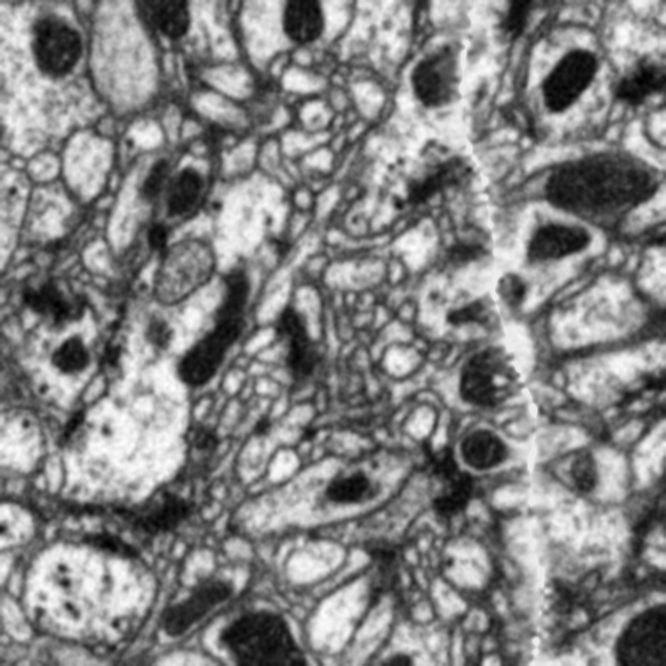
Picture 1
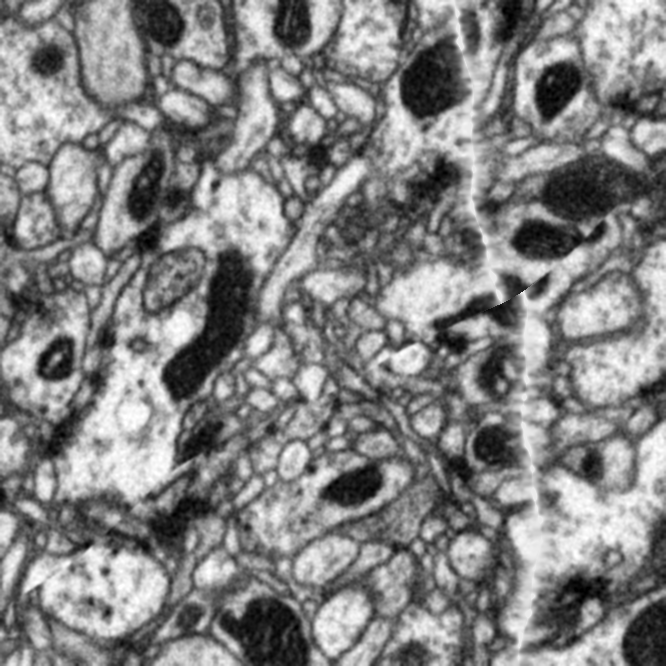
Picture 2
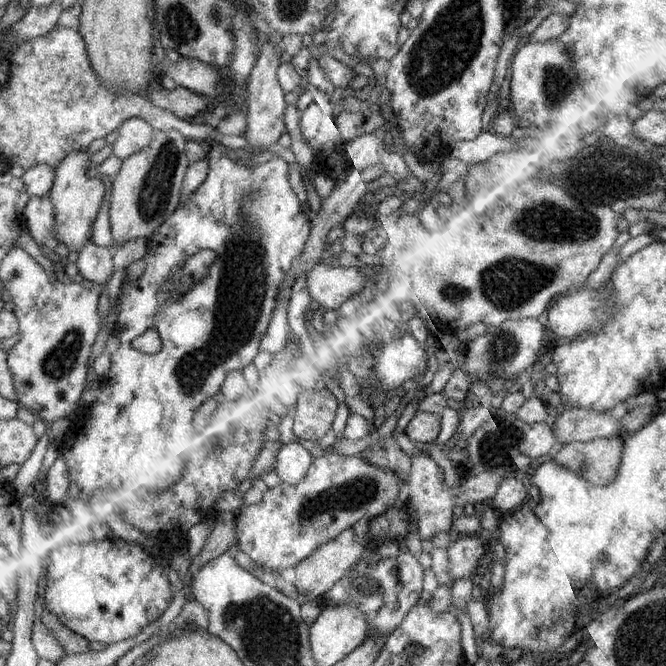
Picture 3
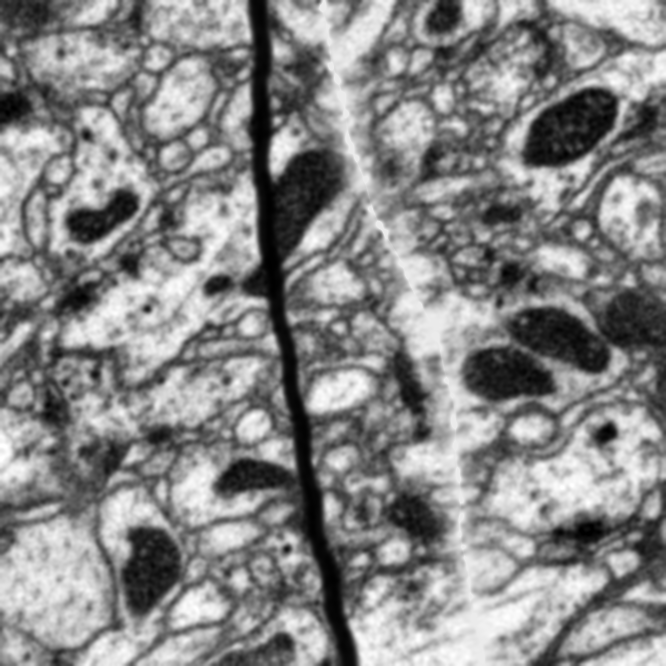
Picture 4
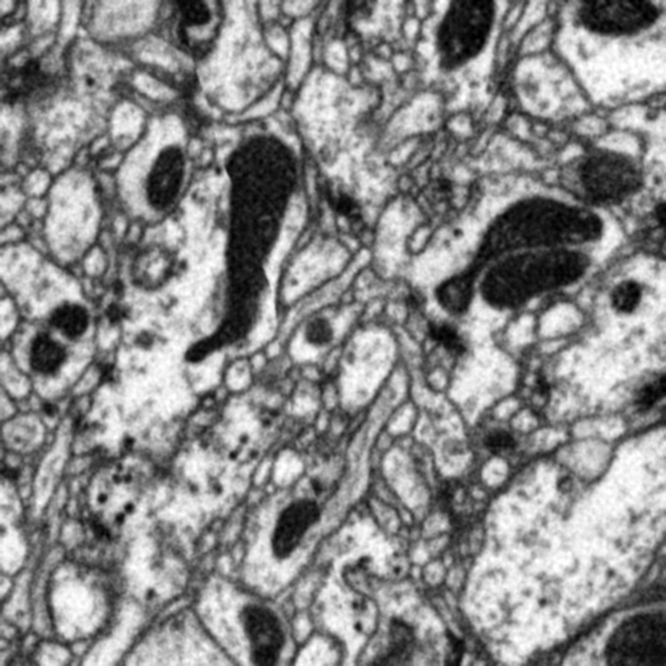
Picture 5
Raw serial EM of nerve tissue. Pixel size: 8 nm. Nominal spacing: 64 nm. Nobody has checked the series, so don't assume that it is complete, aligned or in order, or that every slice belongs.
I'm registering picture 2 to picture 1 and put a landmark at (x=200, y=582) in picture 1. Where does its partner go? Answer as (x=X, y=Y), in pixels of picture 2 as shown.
(x=210, y=576)

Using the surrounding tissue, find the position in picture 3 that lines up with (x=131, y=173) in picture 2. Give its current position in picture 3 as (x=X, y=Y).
(x=140, y=172)

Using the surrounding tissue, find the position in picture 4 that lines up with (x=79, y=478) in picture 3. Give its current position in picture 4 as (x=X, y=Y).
(x=61, y=341)

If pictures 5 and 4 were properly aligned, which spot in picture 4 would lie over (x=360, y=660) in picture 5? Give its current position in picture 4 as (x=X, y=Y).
(x=227, y=652)

